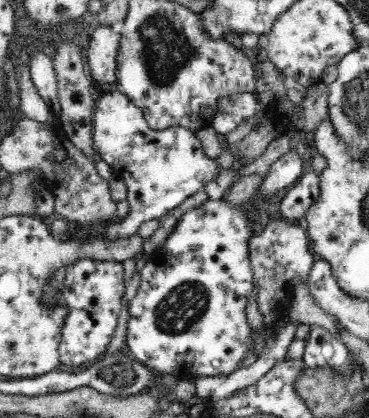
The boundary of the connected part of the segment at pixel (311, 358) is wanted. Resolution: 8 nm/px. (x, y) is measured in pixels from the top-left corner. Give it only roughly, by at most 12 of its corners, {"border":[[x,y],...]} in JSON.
{"border":[[308,325],[304,366],[342,365],[342,339],[323,325]]}

